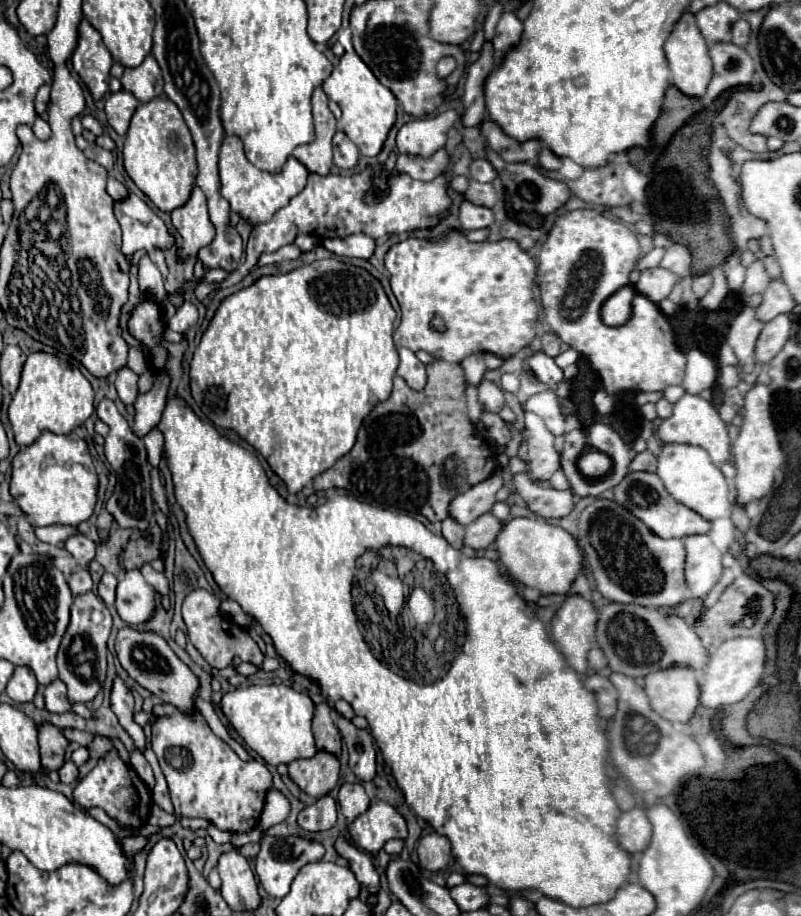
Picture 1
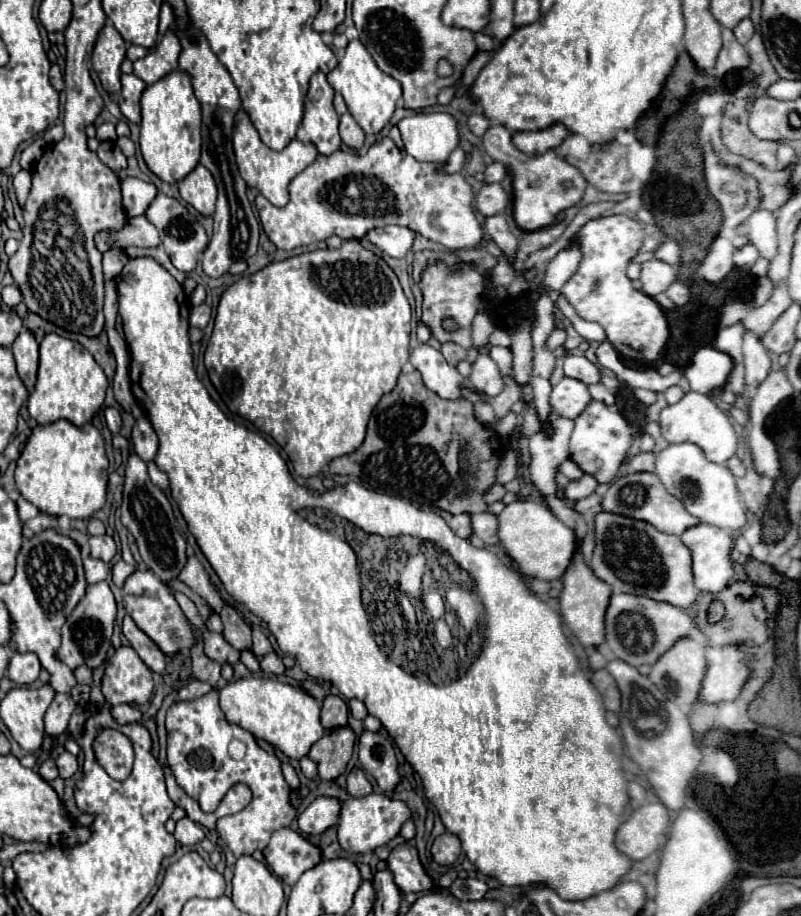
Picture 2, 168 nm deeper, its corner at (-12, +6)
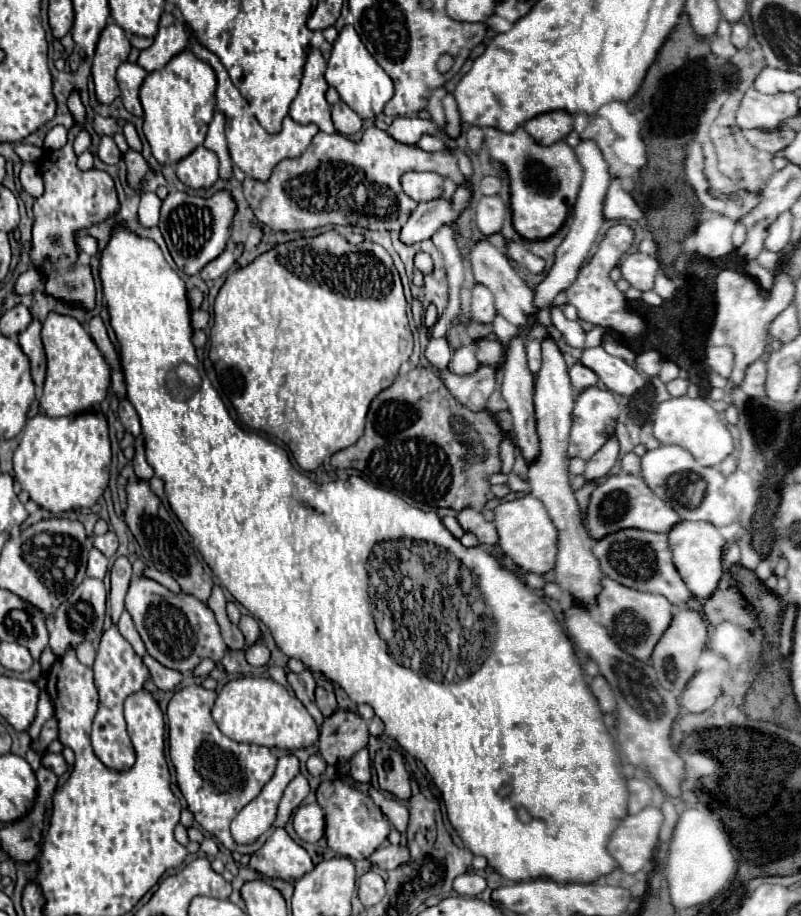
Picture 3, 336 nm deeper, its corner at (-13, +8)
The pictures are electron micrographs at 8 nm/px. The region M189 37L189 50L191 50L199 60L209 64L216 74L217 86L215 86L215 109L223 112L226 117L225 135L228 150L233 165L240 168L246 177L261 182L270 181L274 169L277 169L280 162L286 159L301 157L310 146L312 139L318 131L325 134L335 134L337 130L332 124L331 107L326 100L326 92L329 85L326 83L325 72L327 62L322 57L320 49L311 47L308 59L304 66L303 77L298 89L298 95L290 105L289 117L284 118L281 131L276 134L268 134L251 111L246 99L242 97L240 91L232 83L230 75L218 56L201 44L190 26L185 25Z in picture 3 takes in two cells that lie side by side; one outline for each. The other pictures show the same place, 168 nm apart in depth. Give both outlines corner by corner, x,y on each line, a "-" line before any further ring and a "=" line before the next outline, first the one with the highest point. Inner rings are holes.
185,25
189,37
189,50
191,50
199,60
209,64
216,74
217,86
215,86
215,109
223,112
226,117
225,135
227,139
228,150
233,165
240,168
246,177
261,182
270,181
274,169
277,169
280,162
286,159
301,157
310,146
312,139
318,134
318,126
314,124
298,124
292,118
284,118
281,131
276,134
268,134
251,111
246,99
242,97
240,91
232,83
230,75
218,56
208,50
205,45
201,44
190,26
=
311,47
298,95
290,105
289,117
298,124
314,124
319,131
331,135
337,133
337,130
332,124
331,107
326,100
329,88
325,79
326,70
327,62
320,49

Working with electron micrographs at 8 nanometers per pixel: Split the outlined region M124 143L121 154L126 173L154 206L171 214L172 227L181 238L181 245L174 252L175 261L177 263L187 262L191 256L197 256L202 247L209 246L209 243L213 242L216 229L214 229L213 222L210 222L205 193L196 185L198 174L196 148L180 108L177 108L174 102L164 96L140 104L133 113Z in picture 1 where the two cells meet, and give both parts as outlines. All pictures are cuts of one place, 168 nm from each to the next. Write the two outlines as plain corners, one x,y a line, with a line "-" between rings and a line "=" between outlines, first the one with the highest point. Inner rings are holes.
164,96
140,104
133,113
124,143
121,154
126,173
154,206
169,213
185,206
196,186
198,167
191,131
180,108
=
194,186
193,190
190,191
189,200
185,206
176,208
170,214
172,227
181,238
181,245
174,252
177,263
187,262
191,256
197,256
202,247
209,246
209,243
213,242
216,229
214,229
213,222
210,222
205,193
201,191
199,186

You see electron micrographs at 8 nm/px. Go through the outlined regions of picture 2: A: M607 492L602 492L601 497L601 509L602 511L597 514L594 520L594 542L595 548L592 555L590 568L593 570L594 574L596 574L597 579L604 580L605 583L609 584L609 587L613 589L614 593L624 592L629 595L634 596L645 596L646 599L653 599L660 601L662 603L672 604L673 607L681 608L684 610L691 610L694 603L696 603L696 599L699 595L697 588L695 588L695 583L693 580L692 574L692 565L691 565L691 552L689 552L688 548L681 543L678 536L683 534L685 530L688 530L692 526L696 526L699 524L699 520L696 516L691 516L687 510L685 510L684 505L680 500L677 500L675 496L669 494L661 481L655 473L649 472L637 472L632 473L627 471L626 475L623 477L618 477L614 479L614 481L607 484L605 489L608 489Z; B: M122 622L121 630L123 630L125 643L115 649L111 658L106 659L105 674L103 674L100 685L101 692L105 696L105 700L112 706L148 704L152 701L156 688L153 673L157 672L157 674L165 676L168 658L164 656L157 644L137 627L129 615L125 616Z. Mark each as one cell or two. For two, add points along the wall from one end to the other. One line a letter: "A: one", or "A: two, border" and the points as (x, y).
A: two, border (602, 511), (644, 520), (664, 533), (677, 536)
B: two, border (125, 643), (138, 657), (154, 672)

